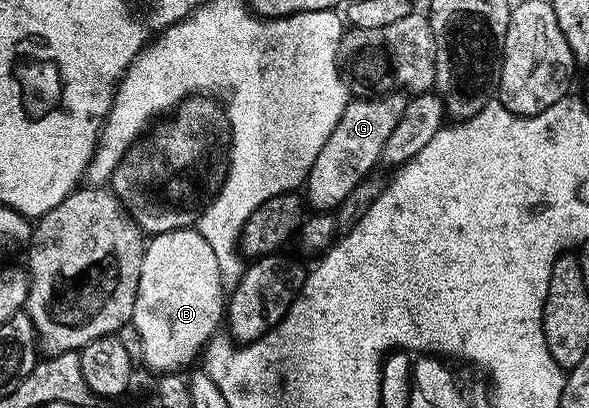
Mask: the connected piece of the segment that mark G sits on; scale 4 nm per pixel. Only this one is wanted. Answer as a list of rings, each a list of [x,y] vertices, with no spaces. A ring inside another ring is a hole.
[[[401,91],[366,99],[370,100],[351,99],[347,103],[344,114],[340,114],[340,122],[336,122],[336,130],[328,134],[328,142],[320,146],[320,154],[316,154],[316,162],[312,162],[312,170],[306,175],[304,196],[315,213],[333,213],[363,178],[379,167],[384,142],[391,137],[407,102]]]

